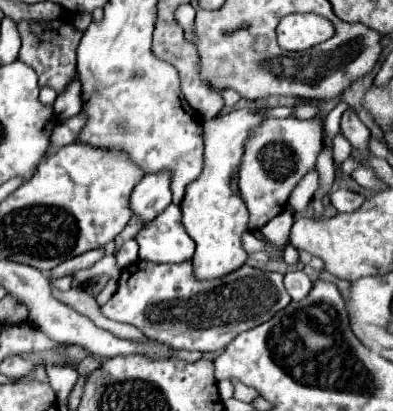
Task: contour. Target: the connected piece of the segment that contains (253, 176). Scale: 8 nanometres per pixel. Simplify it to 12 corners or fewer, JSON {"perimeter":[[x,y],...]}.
{"perimeter":[[322,116],[268,118],[246,138],[250,232],[286,208],[322,150]]}

